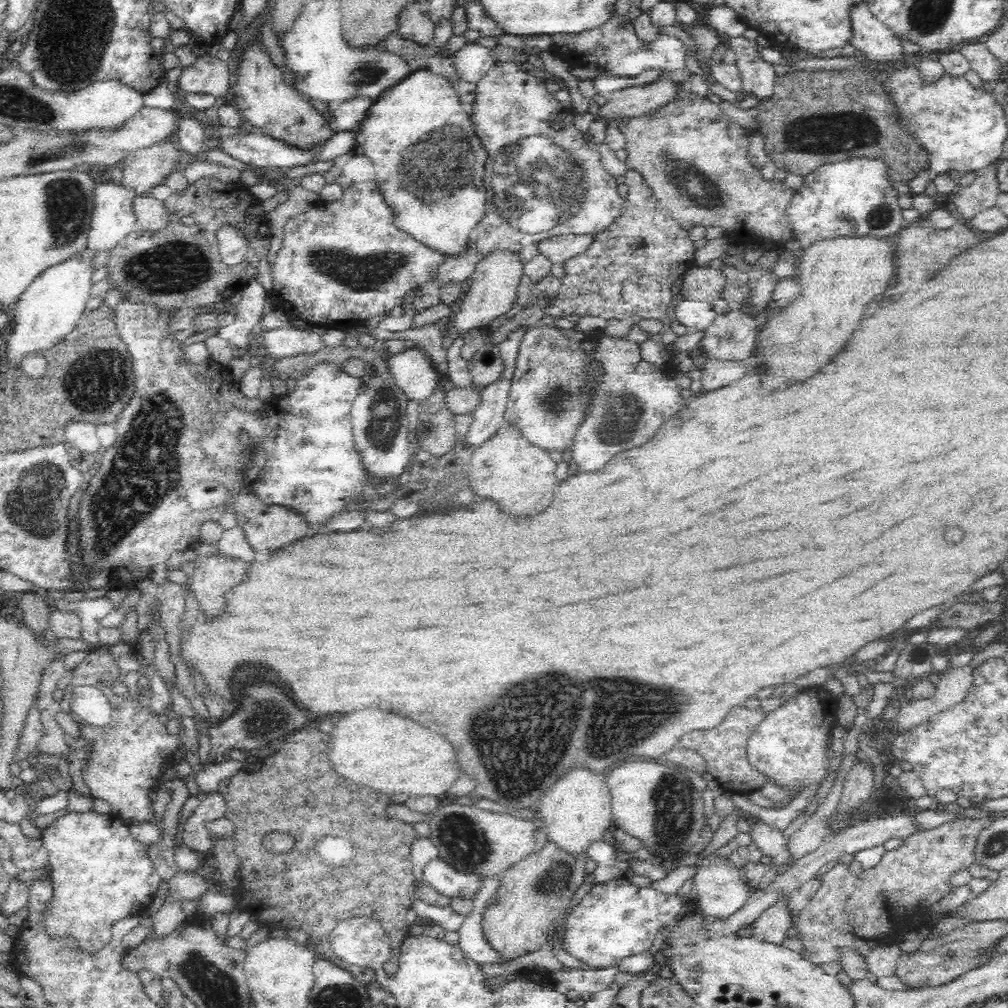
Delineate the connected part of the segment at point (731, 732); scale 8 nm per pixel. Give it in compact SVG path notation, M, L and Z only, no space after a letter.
M738 705L732 712L728 712L728 716L716 728L688 732L679 740L681 746L694 750L704 758L705 770L718 780L724 791L731 794L747 795L762 788L764 784L770 783L770 777L750 763L747 753L752 734L758 730L758 726L766 720L769 714L766 710L757 708L758 710L752 710L752 708Z

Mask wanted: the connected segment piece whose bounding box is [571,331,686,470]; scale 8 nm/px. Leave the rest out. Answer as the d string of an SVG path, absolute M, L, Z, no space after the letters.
M593 331L588 338L594 342L594 350L585 351L586 361L591 358L589 366L597 368L599 373L586 373L581 378L583 385L579 391L587 394L586 412L573 432L571 456L578 466L596 470L614 454L650 440L668 416L686 406L686 400L680 396L682 389L674 381L675 365L664 367L644 361L641 343L632 342L627 336L606 336L603 331Z

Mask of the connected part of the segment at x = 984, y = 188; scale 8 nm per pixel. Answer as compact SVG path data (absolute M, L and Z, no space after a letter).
M999 160L984 167L970 186L957 191L953 203L963 218L971 219L995 204L1001 194L1000 181L998 181L998 167L1001 162Z

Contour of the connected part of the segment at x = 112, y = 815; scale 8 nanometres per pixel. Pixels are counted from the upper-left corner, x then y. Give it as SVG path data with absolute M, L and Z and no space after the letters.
M98 811L70 812L58 817L41 830L40 837L49 856L50 881L53 886L54 900L46 910L46 929L54 937L74 935L84 952L100 951L111 940L112 926L130 916L142 916L152 904L161 876L147 854L144 844L138 842L126 824L114 811L99 813Z

